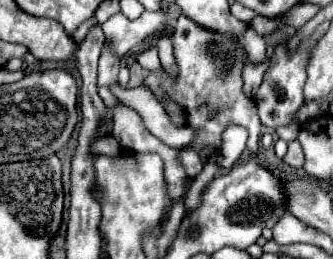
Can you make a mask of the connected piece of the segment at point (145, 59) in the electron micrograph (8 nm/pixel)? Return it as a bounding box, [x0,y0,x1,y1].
[137,45,162,70]

